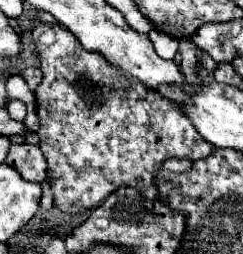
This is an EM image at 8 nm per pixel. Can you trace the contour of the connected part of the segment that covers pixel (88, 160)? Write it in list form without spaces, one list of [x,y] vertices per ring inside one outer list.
[[[38,23],[32,29],[34,45],[40,53],[44,79],[34,91],[36,111],[40,117],[40,149],[48,163],[48,183],[54,195],[54,205],[68,215],[84,213],[104,201],[120,187],[134,187],[146,199],[156,199],[154,175],[166,159],[178,157],[198,161],[212,153],[212,145],[202,139],[182,107],[160,93],[148,93],[142,85],[128,85],[126,77],[116,71],[100,53],[88,53],[78,45],[76,37],[62,25]]]

